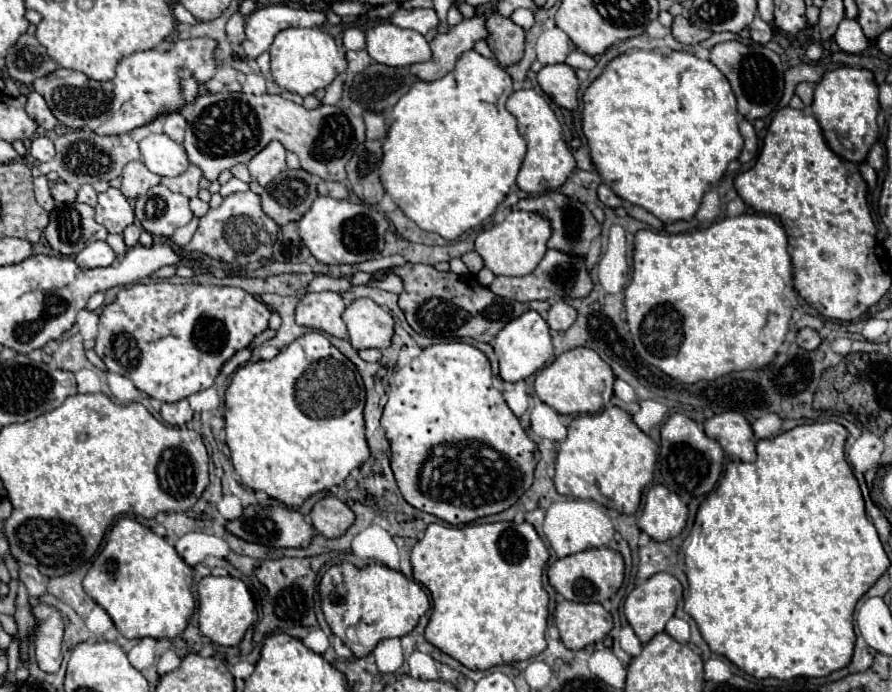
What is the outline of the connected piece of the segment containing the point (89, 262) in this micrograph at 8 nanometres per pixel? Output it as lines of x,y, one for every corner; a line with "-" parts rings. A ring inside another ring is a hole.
94,241
84,251
80,251
78,257
74,257
74,259
84,269
96,269
96,267
112,265
116,259
116,253
108,247
106,241

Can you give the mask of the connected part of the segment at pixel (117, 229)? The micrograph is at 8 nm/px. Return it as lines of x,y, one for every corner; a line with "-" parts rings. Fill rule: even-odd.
108,189
98,195
96,221
108,229
108,233
124,233
134,221
134,209
128,199
118,189

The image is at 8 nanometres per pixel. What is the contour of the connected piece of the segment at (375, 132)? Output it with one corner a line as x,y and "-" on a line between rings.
364,111
362,117
366,123
366,137
368,139
382,139
386,135
386,121
384,121
382,113

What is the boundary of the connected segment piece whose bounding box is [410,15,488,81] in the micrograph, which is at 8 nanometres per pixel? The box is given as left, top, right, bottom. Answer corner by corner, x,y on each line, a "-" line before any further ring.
484,15
464,19
462,23
452,27
446,35
438,33
430,41
430,49
432,49
430,61
412,65
410,73
416,75
416,79
420,79
420,81
436,81
452,71
456,59
464,51
470,51
476,41
486,39
486,37
488,37
488,31
486,31

